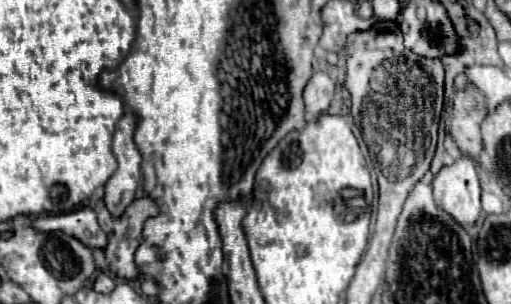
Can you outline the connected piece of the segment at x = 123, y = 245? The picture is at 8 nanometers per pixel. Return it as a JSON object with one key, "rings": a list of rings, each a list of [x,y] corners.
{"rings":[[[142,197],[142,199],[136,199],[126,211],[122,217],[112,217],[108,213],[108,209],[104,207],[102,201],[98,201],[98,205],[94,207],[96,215],[98,215],[98,223],[102,227],[104,233],[108,233],[108,245],[106,245],[106,261],[108,261],[108,267],[112,273],[116,273],[118,277],[126,277],[126,279],[136,279],[138,277],[138,271],[136,271],[136,265],[134,265],[134,251],[136,247],[140,245],[142,241],[142,225],[148,217],[156,215],[156,205],[154,201],[150,201],[148,197]]]}

